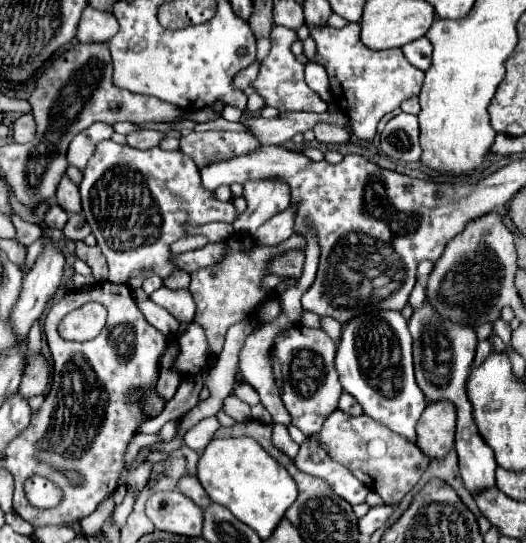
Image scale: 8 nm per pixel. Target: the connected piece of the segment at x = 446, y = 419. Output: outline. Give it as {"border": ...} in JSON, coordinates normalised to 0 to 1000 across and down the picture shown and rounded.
{"border":[[[854,738],[816,742],[793,775],[793,823],[812,842],[846,842],[865,820],[865,753]]]}

